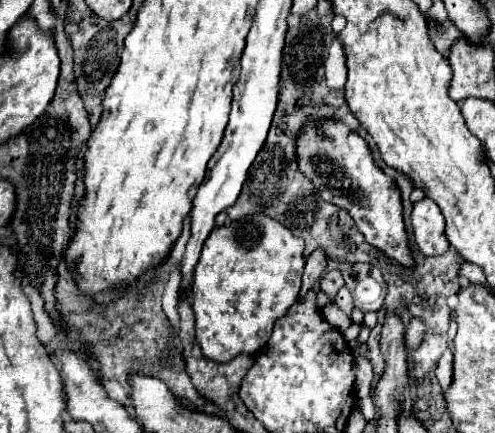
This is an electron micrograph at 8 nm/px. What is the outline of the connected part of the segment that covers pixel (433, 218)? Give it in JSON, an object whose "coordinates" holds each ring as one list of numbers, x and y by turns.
{"coordinates":[[428,198,414,202,410,222,414,228,416,246,424,256,438,256,446,252,450,244,444,236,444,216,440,214,436,202]]}

